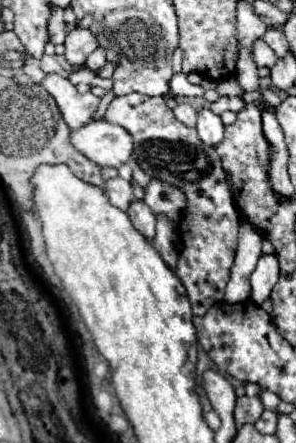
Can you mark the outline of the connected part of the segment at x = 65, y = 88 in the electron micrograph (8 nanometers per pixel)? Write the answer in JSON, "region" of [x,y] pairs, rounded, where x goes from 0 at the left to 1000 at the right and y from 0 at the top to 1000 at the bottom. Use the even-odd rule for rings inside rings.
{"region":[[[162,165],[142,183],[142,196],[182,219],[196,246],[209,251],[216,273],[250,291],[270,287],[277,278],[311,273],[311,255],[324,251],[338,219],[297,210],[264,210],[257,196],[216,178],[196,165]]]}

